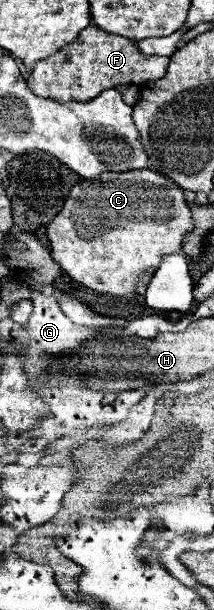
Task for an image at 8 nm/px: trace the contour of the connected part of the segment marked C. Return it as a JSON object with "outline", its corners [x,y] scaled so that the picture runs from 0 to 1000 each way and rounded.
{"outline":[[[668,275],[603,282],[481,282],[435,295],[379,295],[350,302],[285,348],[220,370],[220,390],[238,397],[248,426],[276,430],[294,446],[313,446],[360,466],[453,482],[593,489],[640,482],[650,452],[668,446],[724,446],[762,420],[846,410],[855,390],[874,380],[893,380],[893,374],[893,344],[864,331],[855,311],[818,305],[808,295],[762,292],[762,285]]]}

